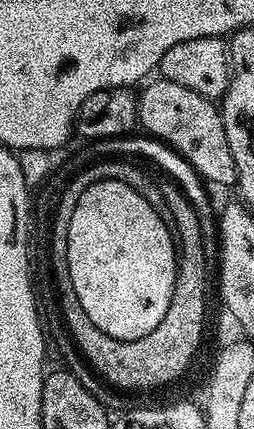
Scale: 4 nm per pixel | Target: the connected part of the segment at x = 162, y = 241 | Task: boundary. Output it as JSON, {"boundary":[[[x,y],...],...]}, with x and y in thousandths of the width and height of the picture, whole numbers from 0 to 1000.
{"boundary":[[[472,420],[374,424],[307,462],[272,536],[272,639],[331,725],[386,769],[469,793],[591,779],[654,732],[693,664],[701,580],[650,506],[598,487],[583,457]]]}

